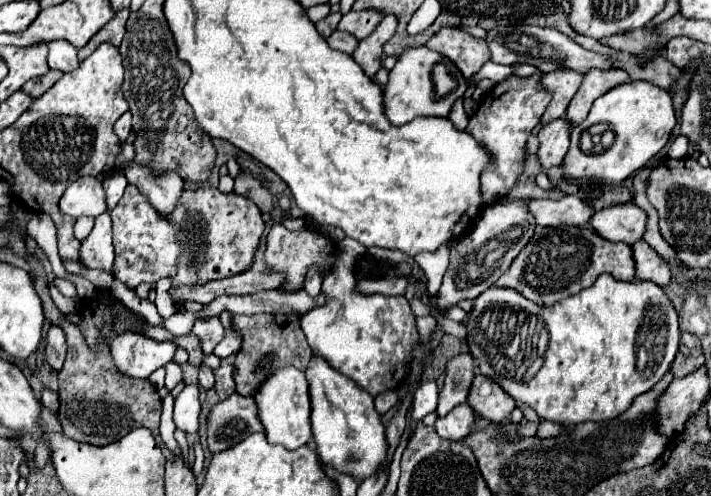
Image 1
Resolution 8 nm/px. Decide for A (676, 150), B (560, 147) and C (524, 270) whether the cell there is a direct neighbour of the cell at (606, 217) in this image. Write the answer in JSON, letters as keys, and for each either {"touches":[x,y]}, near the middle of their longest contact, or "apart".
{"A":"apart","B":"apart","C":{"touches":[606,238]}}

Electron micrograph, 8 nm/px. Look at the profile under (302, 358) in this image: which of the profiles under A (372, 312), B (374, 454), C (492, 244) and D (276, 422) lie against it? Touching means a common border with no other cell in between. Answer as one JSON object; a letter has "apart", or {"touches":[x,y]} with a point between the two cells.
{"A":{"touches":[304,334]},"B":{"touches":[309,361]},"C":"apart","D":{"touches":[272,373]}}

